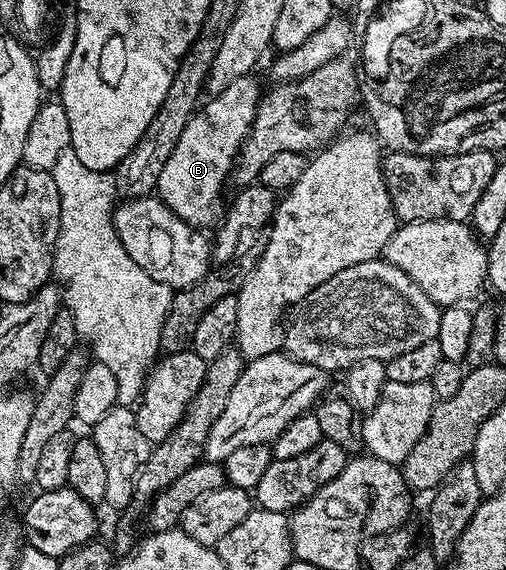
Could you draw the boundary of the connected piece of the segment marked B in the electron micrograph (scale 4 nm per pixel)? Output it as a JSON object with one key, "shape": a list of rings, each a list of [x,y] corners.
{"shape":[[[244,77],[235,79],[228,87],[222,91],[214,92],[210,96],[211,100],[207,104],[196,110],[191,116],[191,120],[185,125],[173,153],[165,161],[165,165],[159,174],[157,184],[157,197],[170,211],[181,221],[199,229],[211,219],[211,214],[215,211],[215,206],[219,203],[219,194],[223,191],[223,182],[229,179],[233,171],[233,164],[246,140],[247,134],[251,132],[251,126],[255,120],[255,111],[259,107],[261,90],[254,83],[254,78]]]}

